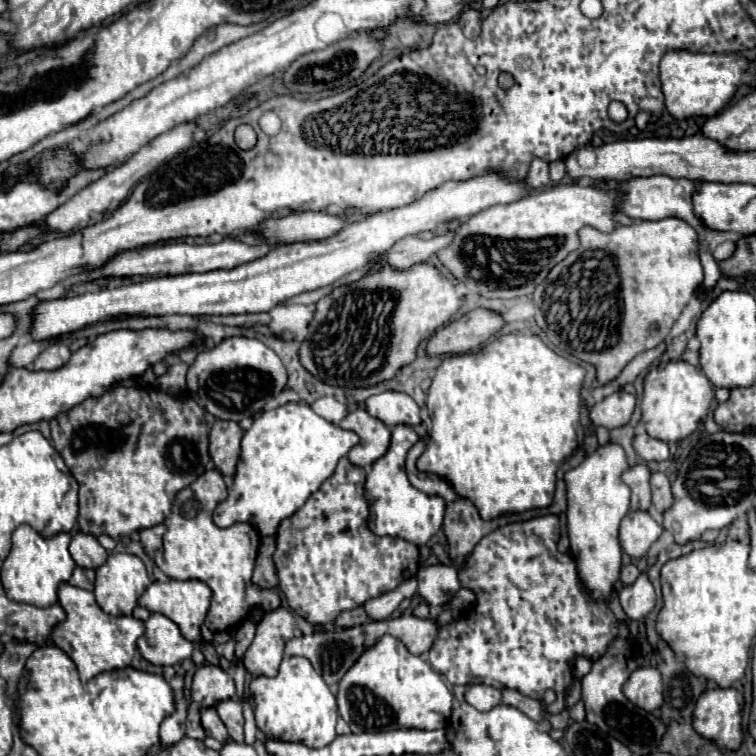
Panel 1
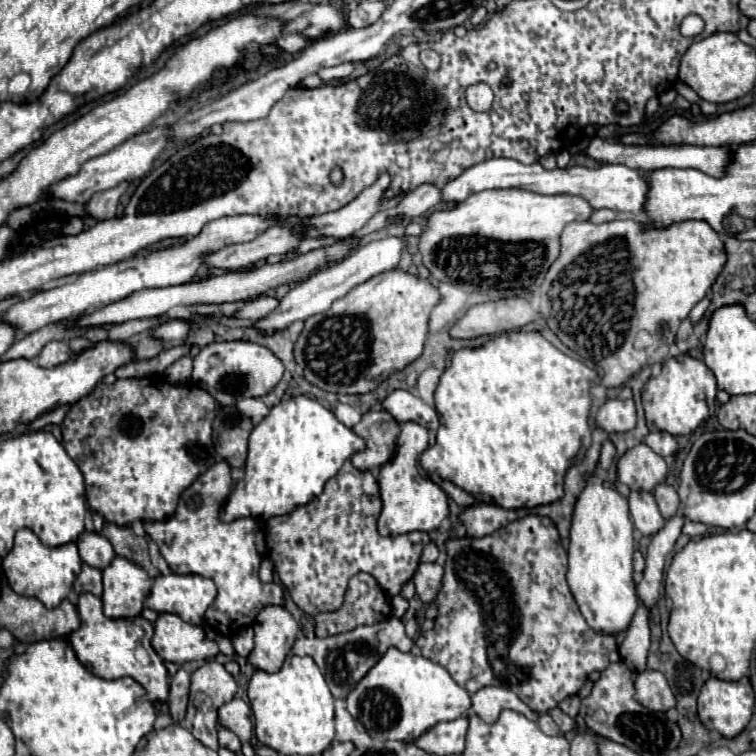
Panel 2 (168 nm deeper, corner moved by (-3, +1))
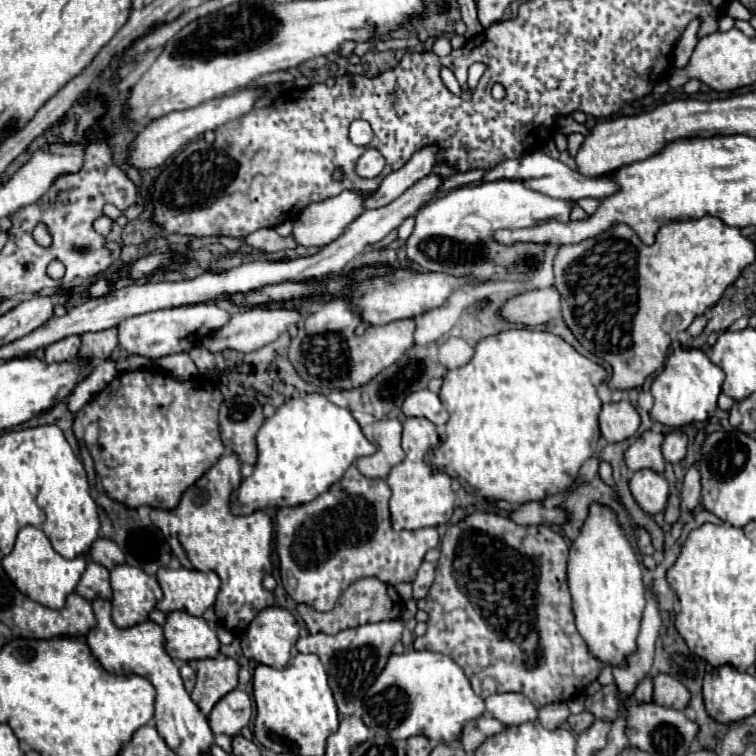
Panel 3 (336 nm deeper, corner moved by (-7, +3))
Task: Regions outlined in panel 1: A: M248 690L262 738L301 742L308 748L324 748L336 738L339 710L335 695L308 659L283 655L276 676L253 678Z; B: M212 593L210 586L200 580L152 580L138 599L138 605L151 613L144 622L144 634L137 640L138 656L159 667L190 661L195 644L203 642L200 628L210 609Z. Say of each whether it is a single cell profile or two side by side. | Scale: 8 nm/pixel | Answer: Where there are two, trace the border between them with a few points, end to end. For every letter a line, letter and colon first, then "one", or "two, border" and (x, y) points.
A: one
B: two, border (151, 613), (163, 613), (169, 617), (178, 626), (182, 634), (195, 643)

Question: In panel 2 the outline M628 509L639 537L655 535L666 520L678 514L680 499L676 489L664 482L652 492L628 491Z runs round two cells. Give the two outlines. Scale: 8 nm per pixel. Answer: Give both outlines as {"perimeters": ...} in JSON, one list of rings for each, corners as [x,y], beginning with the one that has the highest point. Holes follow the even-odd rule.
{"perimeters":[[[[666,482],[659,483],[659,486],[655,486],[655,490],[652,491],[652,495],[654,495],[661,516],[666,520],[669,520],[669,518],[679,513],[678,507],[680,499],[676,489],[670,484],[668,485]]],[[[628,491],[627,496],[629,514],[639,537],[652,537],[663,529],[666,519],[661,516],[652,492]]]]}

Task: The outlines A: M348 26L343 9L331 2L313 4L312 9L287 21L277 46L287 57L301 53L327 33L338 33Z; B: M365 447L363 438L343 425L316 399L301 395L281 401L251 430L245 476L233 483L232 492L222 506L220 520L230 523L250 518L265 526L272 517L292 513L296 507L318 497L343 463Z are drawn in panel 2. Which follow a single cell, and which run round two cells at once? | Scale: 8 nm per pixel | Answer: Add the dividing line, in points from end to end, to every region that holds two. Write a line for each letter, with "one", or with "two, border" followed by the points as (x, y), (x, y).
A: one
B: one

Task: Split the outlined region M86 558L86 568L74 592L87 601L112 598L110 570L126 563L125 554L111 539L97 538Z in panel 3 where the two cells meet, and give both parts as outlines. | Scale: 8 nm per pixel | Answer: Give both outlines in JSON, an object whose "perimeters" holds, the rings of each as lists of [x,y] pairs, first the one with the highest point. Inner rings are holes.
{"perimeters":[[[[102,537],[97,538],[91,545],[88,556],[107,570],[112,570],[116,565],[126,563],[125,554],[121,552],[117,543]]],[[[89,556],[85,558],[86,568],[74,592],[90,602],[95,601],[95,599],[110,600],[112,598],[110,570],[95,563]]]]}

